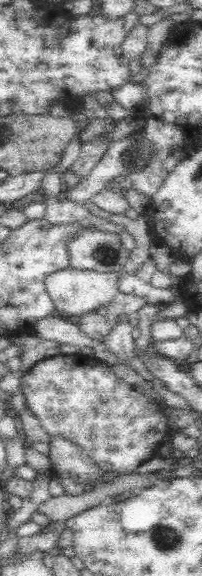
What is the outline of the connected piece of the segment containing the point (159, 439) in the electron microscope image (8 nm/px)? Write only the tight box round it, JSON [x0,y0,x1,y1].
[20,355,168,475]

